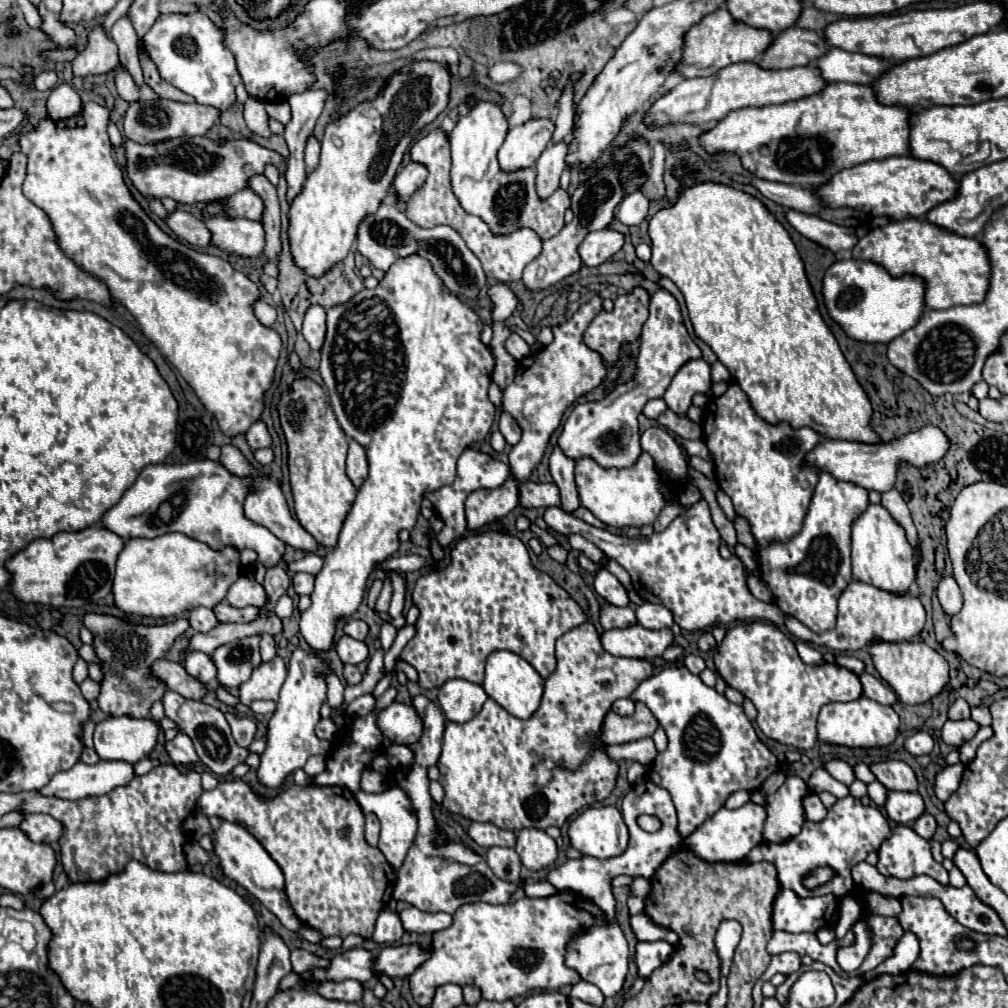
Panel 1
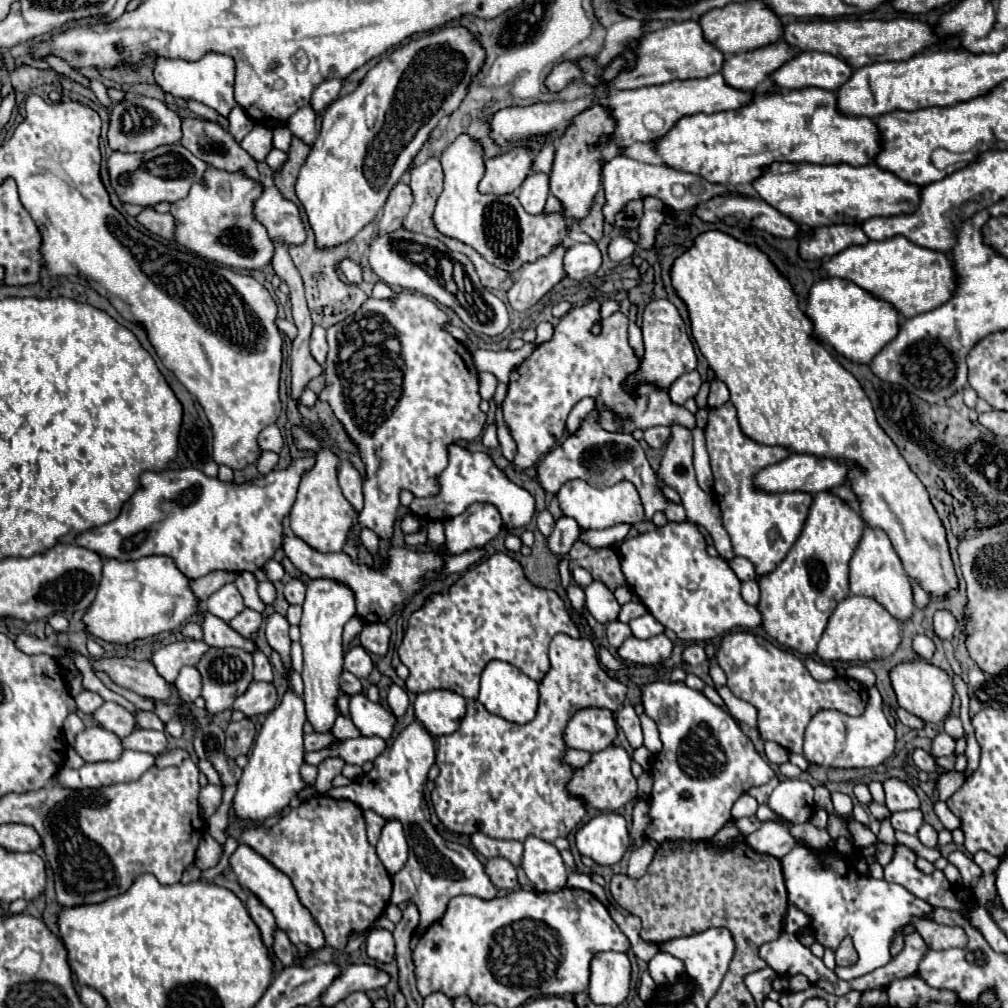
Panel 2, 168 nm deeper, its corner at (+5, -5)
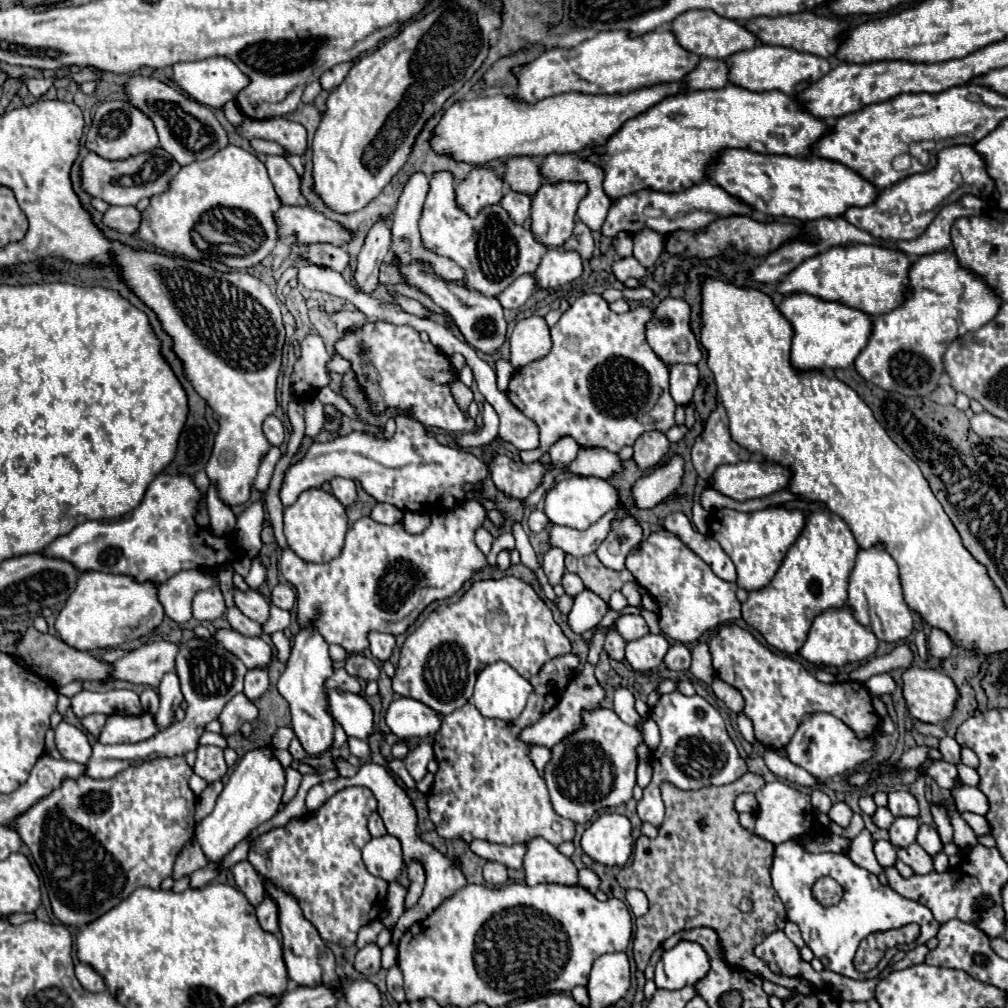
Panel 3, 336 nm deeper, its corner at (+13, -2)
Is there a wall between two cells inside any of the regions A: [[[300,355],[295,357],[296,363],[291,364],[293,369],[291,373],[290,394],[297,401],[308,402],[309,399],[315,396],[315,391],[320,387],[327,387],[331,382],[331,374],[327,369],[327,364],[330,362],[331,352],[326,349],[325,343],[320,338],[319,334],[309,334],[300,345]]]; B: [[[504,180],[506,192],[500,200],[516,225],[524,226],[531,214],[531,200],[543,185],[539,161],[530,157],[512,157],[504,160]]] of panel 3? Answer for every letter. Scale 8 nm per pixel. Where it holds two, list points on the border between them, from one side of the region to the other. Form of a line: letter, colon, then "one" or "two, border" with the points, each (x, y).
A: one
B: two, border (506, 189), (524, 192), (531, 198)

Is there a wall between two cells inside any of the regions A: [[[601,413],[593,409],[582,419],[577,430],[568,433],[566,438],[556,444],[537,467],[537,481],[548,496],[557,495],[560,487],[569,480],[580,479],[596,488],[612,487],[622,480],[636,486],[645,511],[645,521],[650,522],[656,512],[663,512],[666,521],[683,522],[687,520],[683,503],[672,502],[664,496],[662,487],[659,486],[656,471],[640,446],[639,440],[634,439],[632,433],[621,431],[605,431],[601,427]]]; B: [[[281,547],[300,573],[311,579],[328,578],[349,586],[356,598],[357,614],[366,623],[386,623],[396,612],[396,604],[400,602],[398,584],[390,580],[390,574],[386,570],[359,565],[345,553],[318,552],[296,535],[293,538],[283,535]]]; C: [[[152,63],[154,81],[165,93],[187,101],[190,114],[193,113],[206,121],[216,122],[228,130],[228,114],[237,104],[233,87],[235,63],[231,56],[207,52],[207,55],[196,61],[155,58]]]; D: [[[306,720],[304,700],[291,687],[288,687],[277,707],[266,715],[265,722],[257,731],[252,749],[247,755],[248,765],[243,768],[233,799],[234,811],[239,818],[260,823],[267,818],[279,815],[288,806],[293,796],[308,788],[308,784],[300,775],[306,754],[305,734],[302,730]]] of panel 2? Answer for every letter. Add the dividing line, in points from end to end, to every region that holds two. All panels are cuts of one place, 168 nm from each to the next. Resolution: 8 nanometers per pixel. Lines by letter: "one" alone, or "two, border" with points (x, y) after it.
A: one
B: one
C: two, border (187, 101), (195, 99), (212, 107), (226, 118)
D: one

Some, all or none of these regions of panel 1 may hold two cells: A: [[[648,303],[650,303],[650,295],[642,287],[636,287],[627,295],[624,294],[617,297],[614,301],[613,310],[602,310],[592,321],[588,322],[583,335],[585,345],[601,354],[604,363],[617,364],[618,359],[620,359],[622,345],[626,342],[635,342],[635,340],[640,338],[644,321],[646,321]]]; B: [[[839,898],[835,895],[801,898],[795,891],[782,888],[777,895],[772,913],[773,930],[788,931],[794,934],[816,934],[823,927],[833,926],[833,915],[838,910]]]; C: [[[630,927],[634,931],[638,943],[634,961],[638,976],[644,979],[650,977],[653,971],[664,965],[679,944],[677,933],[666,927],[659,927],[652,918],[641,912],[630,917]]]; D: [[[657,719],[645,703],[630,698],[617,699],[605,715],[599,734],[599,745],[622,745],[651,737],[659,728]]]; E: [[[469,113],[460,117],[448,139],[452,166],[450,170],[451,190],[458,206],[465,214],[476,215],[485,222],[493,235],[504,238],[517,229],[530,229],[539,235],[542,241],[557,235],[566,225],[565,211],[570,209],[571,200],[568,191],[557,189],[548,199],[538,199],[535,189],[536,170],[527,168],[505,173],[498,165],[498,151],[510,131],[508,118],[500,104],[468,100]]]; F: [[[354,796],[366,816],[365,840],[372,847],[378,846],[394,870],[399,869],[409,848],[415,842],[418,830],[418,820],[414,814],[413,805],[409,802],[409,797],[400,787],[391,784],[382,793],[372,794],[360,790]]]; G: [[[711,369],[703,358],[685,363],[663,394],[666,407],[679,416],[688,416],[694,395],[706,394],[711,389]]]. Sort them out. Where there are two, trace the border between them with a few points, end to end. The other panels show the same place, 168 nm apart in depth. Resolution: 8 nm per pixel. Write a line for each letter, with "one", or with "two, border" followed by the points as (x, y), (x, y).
A: one
B: one
C: two, border (639, 942), (664, 940), (674, 947)
D: two, border (635, 702), (634, 712), (631, 716), (624, 716), (611, 710)
E: one
F: two, border (365, 815), (372, 812), (378, 819), (378, 845)
G: one

